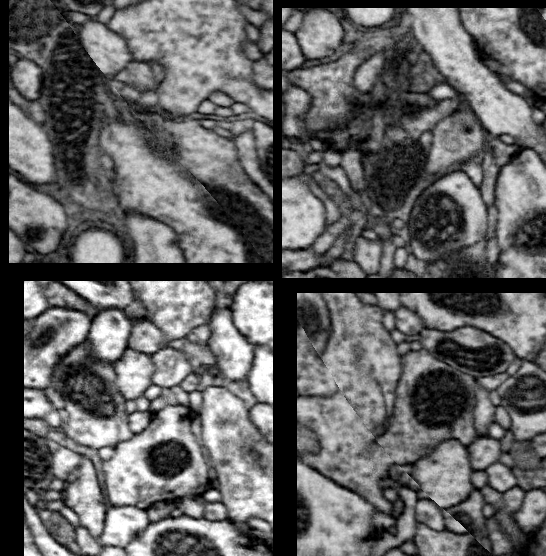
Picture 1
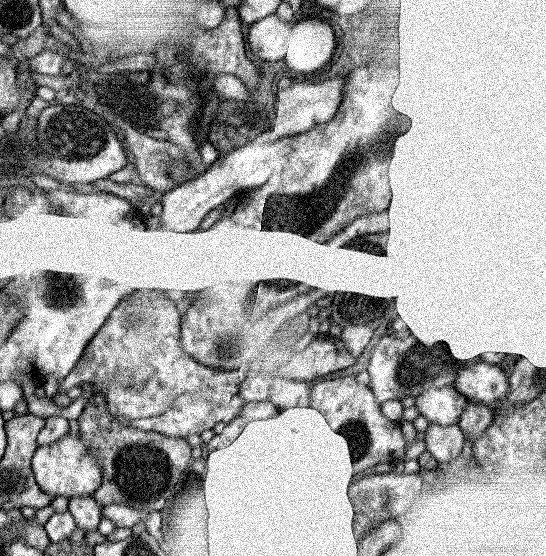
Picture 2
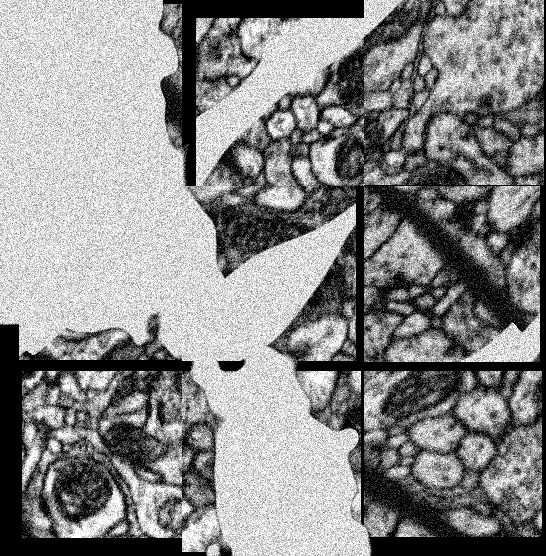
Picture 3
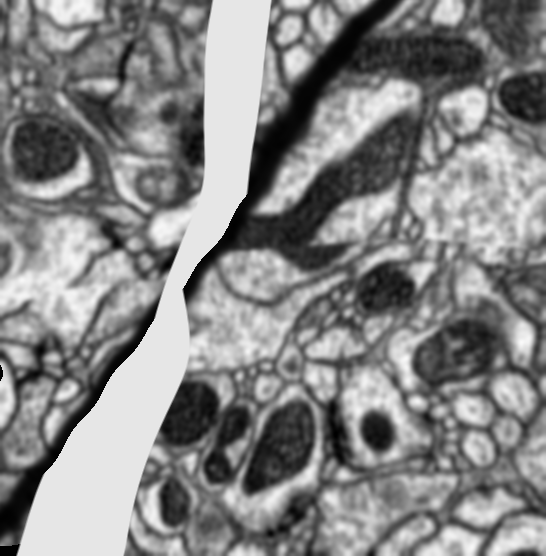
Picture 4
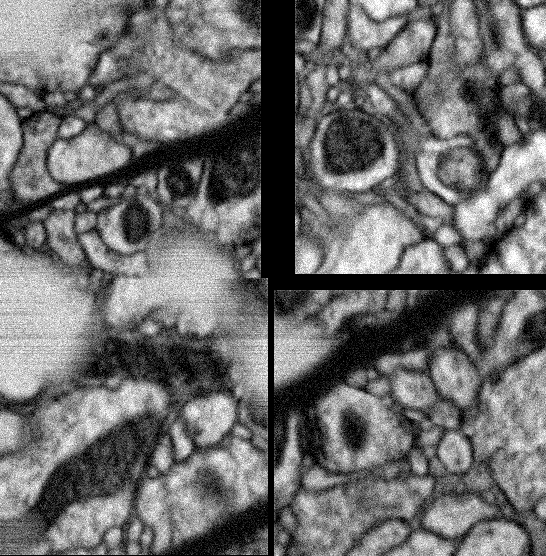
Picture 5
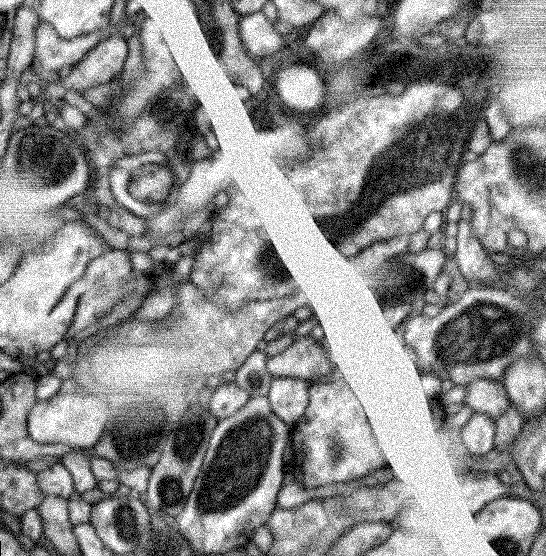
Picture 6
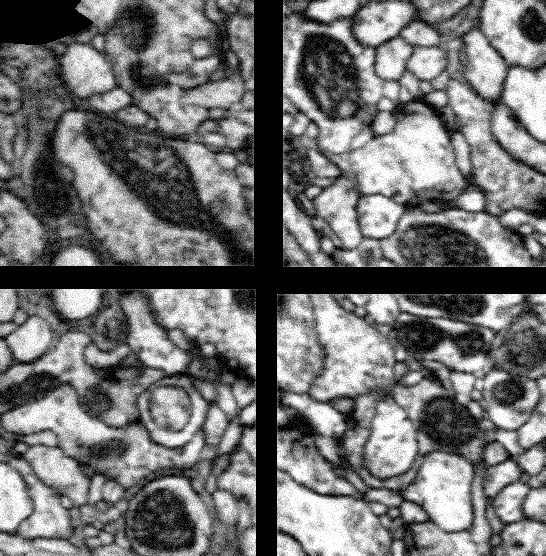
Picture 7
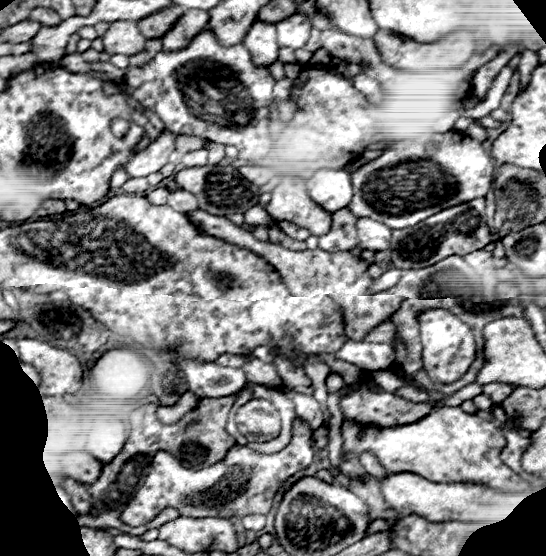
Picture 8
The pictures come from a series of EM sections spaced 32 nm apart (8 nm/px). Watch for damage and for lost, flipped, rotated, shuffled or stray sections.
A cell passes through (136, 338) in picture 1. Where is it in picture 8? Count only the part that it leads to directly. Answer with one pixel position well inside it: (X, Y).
(272, 11)

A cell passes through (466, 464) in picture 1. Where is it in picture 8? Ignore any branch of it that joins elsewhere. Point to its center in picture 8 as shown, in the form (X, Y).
(512, 354)

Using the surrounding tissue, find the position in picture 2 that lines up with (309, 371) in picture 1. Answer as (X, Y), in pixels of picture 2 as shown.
(204, 326)

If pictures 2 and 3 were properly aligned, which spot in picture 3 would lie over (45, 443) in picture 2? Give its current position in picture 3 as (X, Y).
(402, 338)

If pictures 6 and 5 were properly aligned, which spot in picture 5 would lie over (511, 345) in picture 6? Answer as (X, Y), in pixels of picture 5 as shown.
(434, 336)

